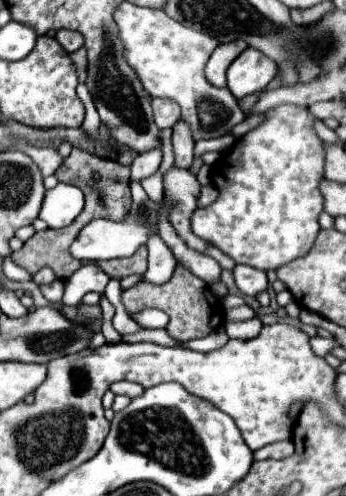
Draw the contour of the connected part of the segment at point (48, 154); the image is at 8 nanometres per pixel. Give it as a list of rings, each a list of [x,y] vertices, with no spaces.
[[[17,144],[17,148],[27,152],[35,160],[43,176],[51,176],[55,168],[59,168],[59,164],[63,162],[63,158],[57,154],[55,148],[35,148],[31,144]]]

